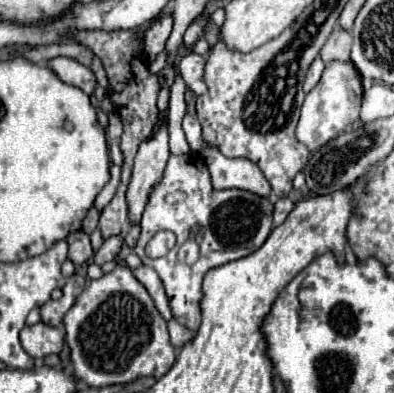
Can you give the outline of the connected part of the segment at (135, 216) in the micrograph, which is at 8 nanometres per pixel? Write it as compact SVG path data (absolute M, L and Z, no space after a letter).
M162 124L158 128L158 132L154 132L148 140L144 140L140 144L136 160L134 160L134 172L132 172L132 178L130 178L130 184L128 184L128 192L126 192L130 224L138 224L140 222L142 212L146 208L146 200L148 200L154 184L158 184L158 180L162 180L162 172L166 168L168 156L170 156L170 150L168 150L168 128L166 128L166 124Z

